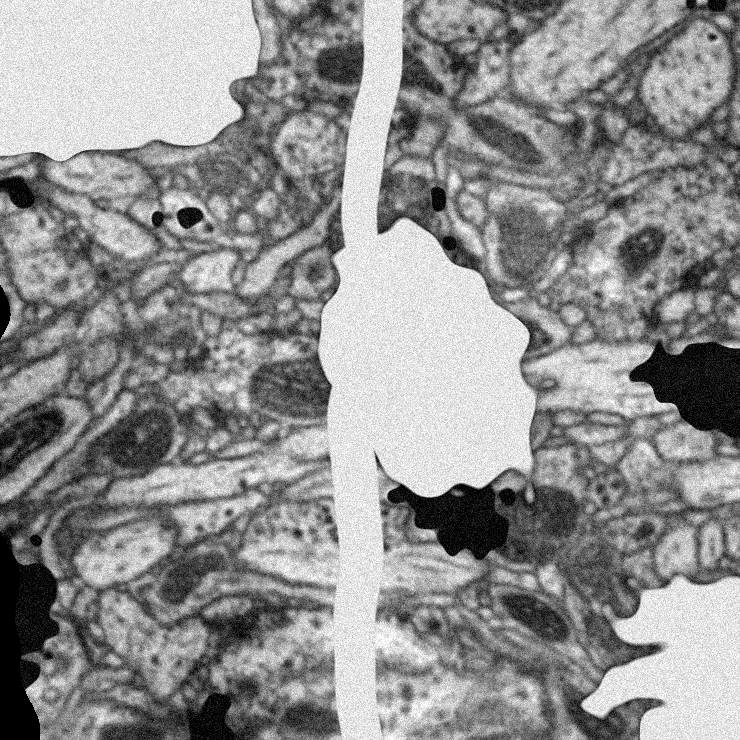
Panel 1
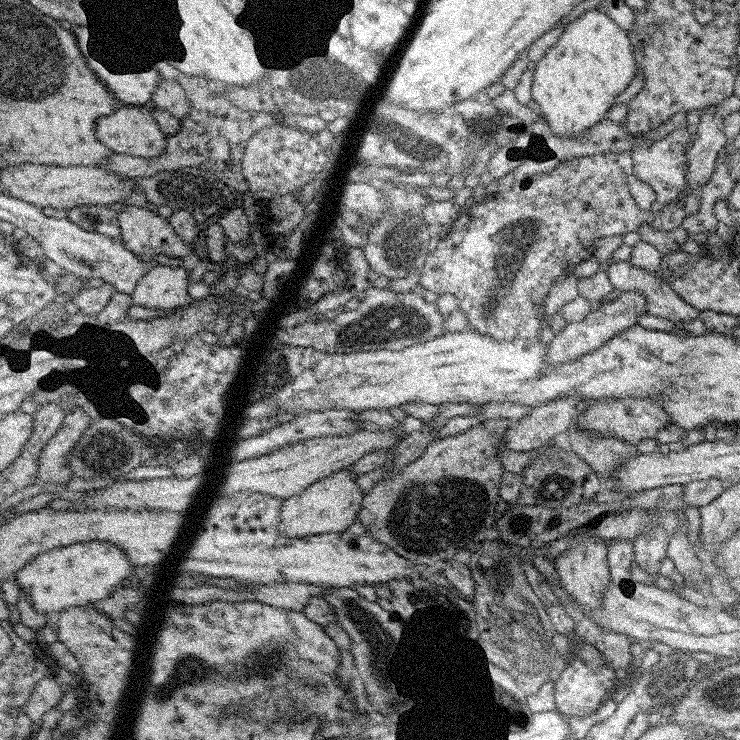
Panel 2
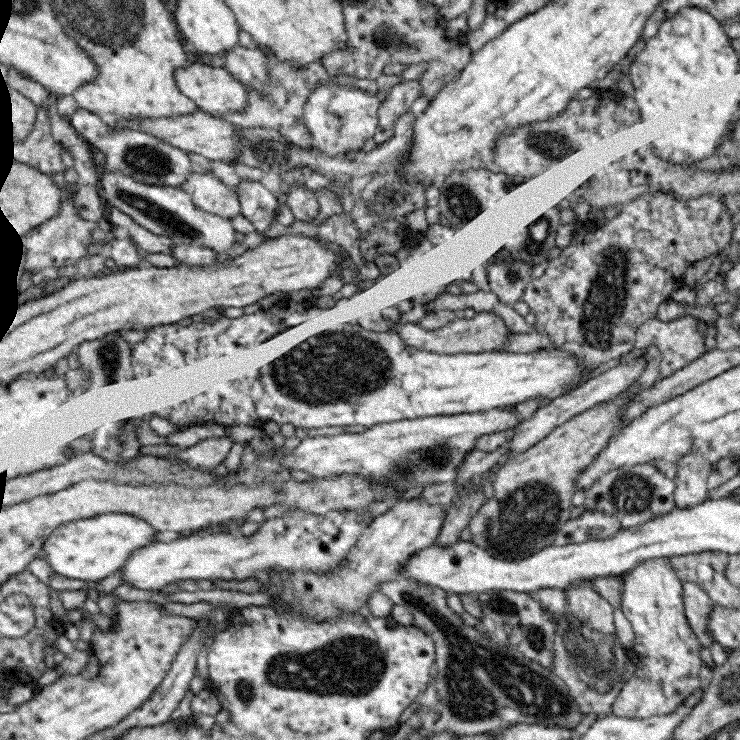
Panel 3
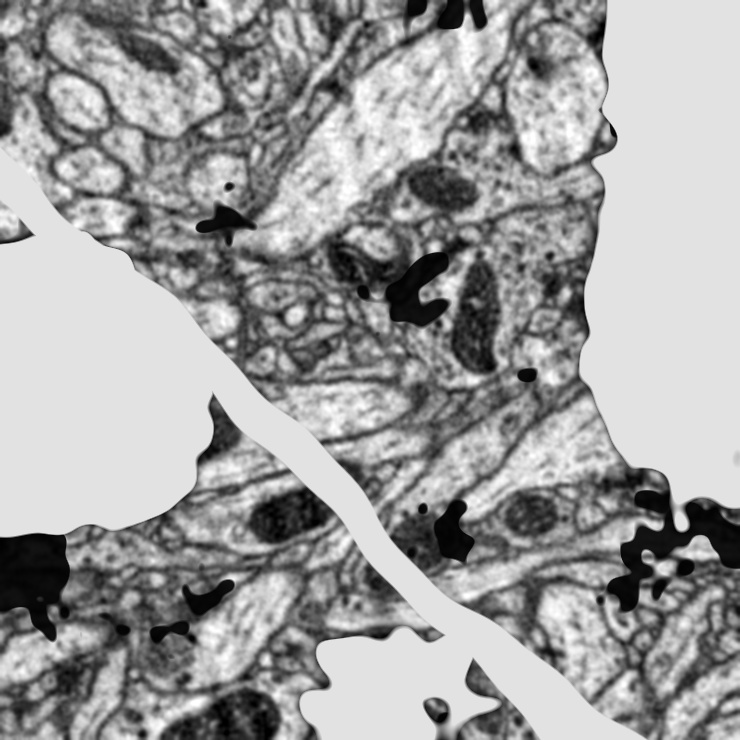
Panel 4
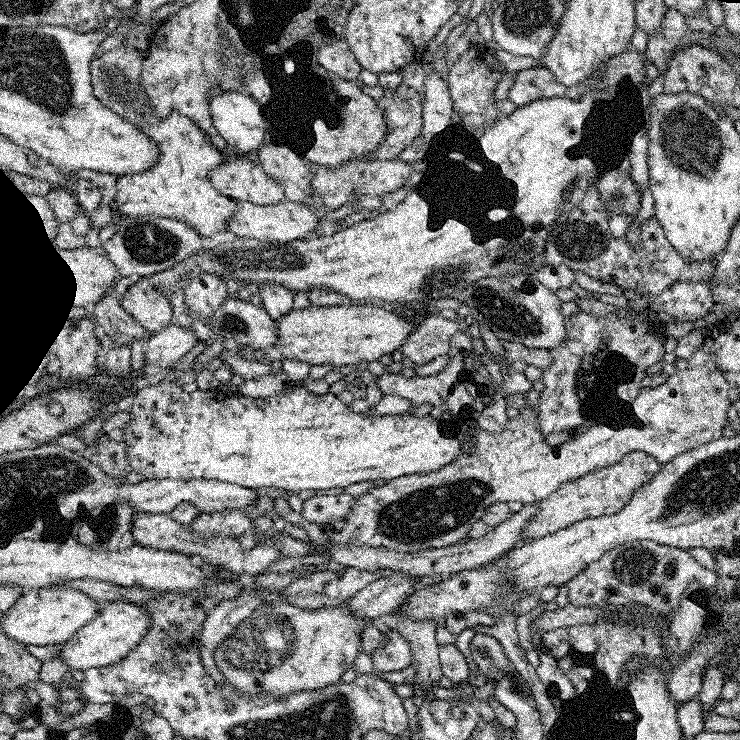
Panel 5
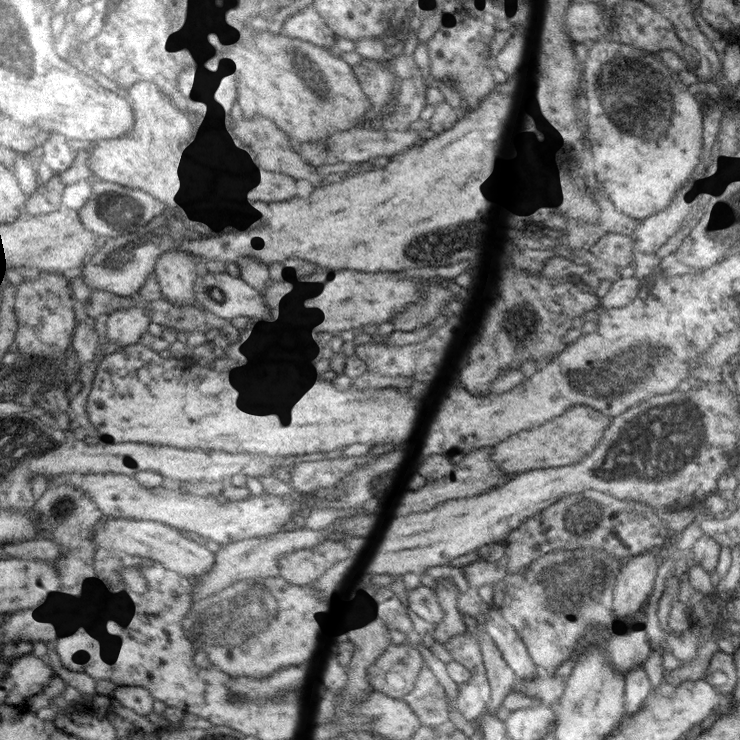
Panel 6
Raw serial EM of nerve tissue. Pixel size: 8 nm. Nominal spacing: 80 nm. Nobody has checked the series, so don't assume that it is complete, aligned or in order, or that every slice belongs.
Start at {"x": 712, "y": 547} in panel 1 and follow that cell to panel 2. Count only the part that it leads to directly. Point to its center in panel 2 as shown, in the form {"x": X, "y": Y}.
{"x": 619, "y": 555}

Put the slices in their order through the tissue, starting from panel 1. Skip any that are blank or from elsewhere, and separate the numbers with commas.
1, 2, 3, 4, 5, 6

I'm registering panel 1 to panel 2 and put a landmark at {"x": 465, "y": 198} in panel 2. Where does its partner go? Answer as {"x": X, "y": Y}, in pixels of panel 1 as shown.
{"x": 586, "y": 212}

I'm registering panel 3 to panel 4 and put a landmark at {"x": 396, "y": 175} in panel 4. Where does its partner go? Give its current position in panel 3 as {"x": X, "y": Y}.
{"x": 521, "y": 135}

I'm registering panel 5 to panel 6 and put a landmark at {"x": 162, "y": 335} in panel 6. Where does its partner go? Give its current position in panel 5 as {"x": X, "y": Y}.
{"x": 191, "y": 370}

